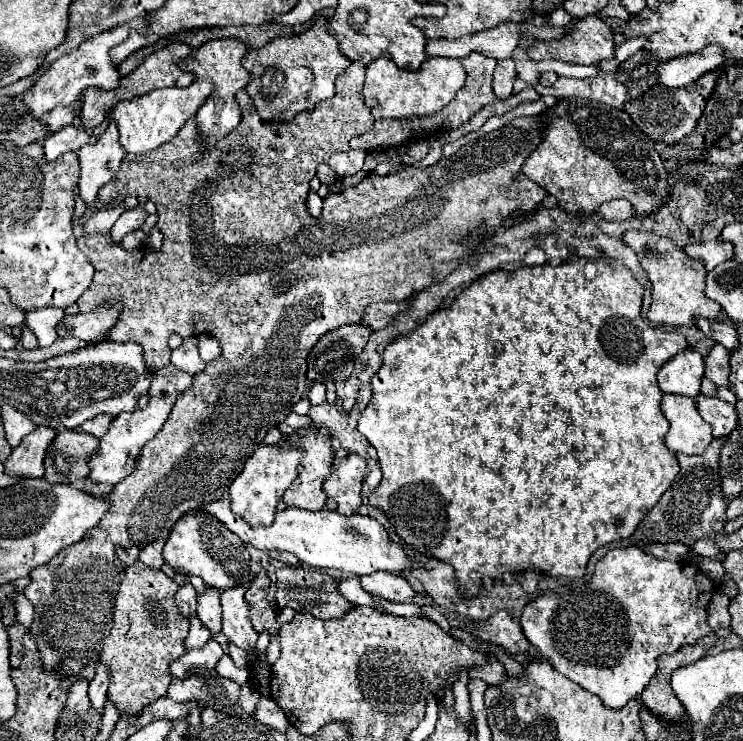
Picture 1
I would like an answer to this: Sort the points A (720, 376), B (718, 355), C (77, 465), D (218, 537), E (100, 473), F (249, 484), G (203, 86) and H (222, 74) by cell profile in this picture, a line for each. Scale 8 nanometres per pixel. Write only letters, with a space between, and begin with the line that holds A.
A B
C
D
E
F
G
H

